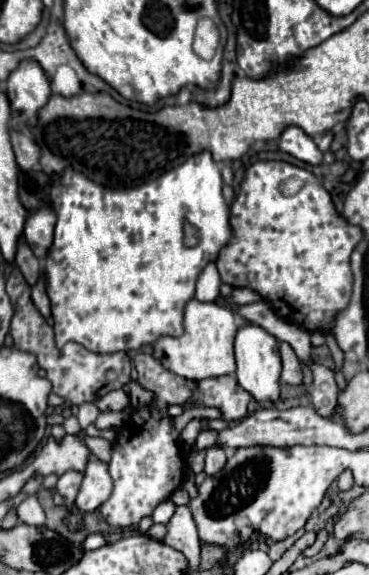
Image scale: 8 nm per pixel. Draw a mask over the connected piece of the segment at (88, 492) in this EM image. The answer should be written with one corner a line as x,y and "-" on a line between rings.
93,458
85,468
85,478
75,498
75,506
85,514
95,512
109,498
111,490
113,490
113,480
107,472
107,464

